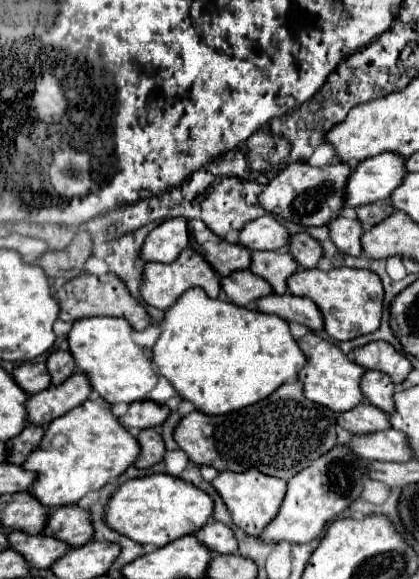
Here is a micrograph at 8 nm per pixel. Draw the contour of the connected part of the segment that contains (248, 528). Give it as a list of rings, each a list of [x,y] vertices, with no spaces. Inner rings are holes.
[[[220,471],[218,477],[214,477],[212,487],[220,493],[224,505],[230,511],[230,517],[236,527],[246,531],[248,535],[258,535],[260,529],[264,529],[280,509],[280,503],[284,499],[286,481],[262,475],[260,471],[244,471],[244,473],[232,473],[232,471]]]

